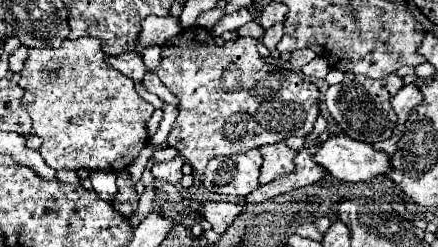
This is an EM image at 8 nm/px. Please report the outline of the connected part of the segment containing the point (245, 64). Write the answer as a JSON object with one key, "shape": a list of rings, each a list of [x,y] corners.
{"shape":[[[193,27],[181,31],[177,37],[171,37],[161,47],[161,57],[161,67],[153,73],[157,73],[165,87],[179,99],[179,115],[171,127],[169,145],[175,147],[187,163],[191,163],[195,177],[203,177],[205,165],[213,157],[245,153],[253,147],[279,143],[293,135],[307,137],[319,115],[317,85],[295,71],[285,71],[277,65],[265,63],[265,59],[257,53],[257,39],[253,37],[237,37],[235,41],[227,41],[219,47],[209,31]]]}

